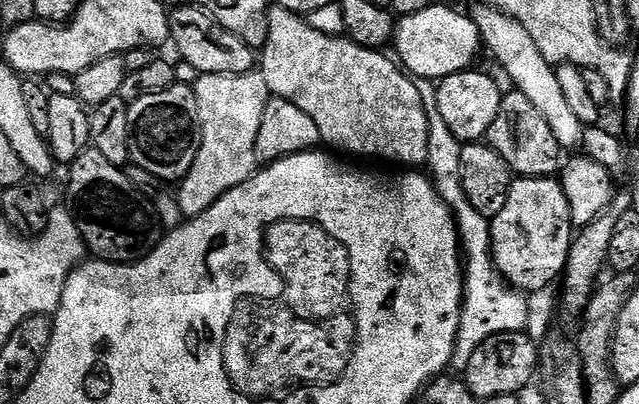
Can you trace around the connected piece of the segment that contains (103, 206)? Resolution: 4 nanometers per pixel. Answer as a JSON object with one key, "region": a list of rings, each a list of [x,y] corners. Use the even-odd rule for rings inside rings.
{"region":[[[89,146],[69,165],[71,177],[67,180],[65,204],[75,219],[86,251],[92,257],[107,260],[111,264],[135,264],[138,260],[145,259],[162,242],[165,235],[165,227],[163,228],[162,222],[159,221],[158,210],[151,205],[152,201],[142,192],[140,185],[136,182],[134,184],[123,171],[120,165],[109,162],[105,154]]]}

